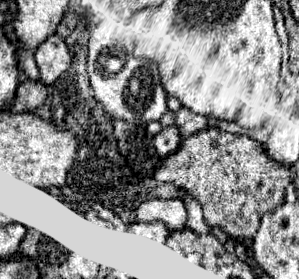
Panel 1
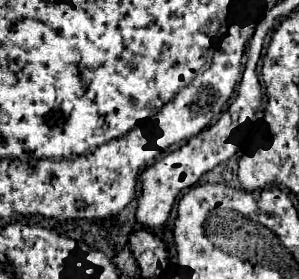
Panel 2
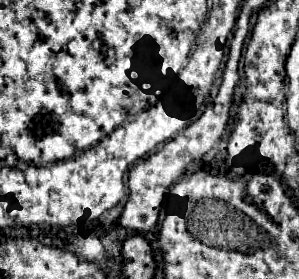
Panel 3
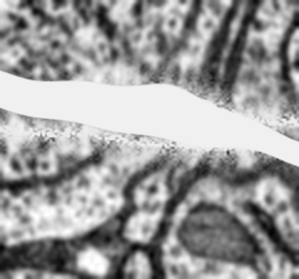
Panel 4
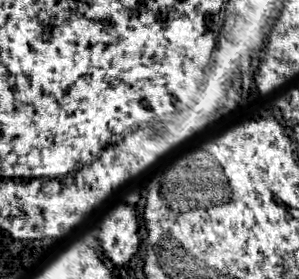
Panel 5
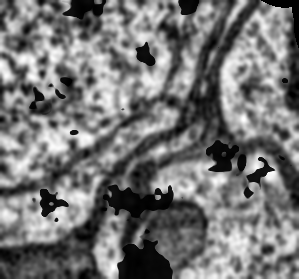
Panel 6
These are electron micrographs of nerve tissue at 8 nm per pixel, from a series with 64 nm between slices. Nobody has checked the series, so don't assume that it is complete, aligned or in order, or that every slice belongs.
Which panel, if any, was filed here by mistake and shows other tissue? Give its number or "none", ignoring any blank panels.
1

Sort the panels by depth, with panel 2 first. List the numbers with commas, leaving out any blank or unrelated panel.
2, 3, 4, 5, 6

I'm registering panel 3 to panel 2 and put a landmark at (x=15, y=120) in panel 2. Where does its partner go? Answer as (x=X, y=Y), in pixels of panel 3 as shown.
(x=0, y=129)

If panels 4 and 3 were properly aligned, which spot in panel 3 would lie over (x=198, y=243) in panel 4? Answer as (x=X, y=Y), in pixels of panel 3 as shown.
(x=194, y=232)

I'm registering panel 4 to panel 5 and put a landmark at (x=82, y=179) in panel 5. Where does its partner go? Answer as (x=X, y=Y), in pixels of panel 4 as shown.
(x=73, y=178)

